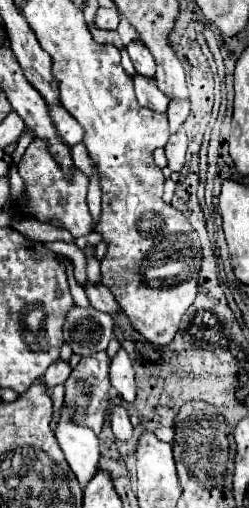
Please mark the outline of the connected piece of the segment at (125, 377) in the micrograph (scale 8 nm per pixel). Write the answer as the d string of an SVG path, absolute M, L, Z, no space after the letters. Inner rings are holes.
M121 348L115 358L111 360L111 370L109 370L109 378L113 388L119 392L119 396L127 402L135 400L135 372L133 372L133 364L129 354Z

